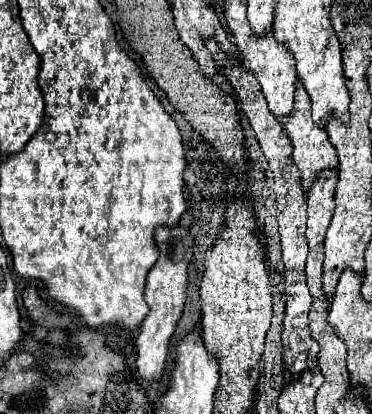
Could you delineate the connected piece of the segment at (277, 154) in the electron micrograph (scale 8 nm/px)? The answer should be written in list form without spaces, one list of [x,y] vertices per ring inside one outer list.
[[[245,67],[245,115],[249,117],[249,123],[257,135],[257,141],[261,145],[263,155],[267,157],[267,163],[273,171],[275,179],[275,195],[277,195],[277,221],[279,221],[279,235],[281,235],[281,249],[283,249],[283,263],[285,263],[285,329],[283,329],[283,365],[289,369],[293,379],[299,379],[305,369],[309,369],[309,357],[317,357],[317,343],[309,337],[309,307],[311,307],[311,295],[305,285],[305,257],[307,257],[307,241],[305,241],[305,221],[307,221],[307,195],[301,189],[301,177],[299,169],[293,163],[291,155],[291,141],[283,129],[283,125],[273,117],[273,113],[267,107],[267,101],[263,93],[259,91],[257,79],[253,73]]]

